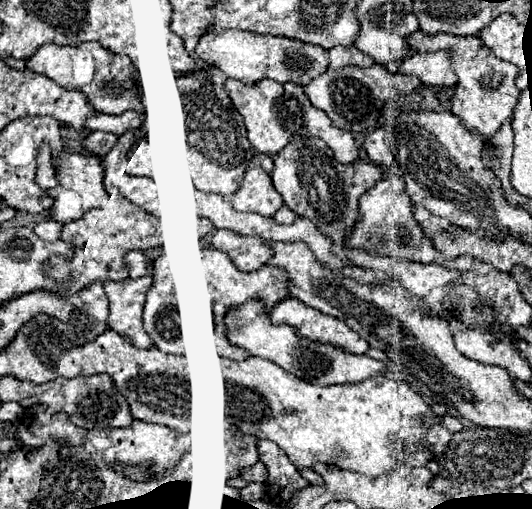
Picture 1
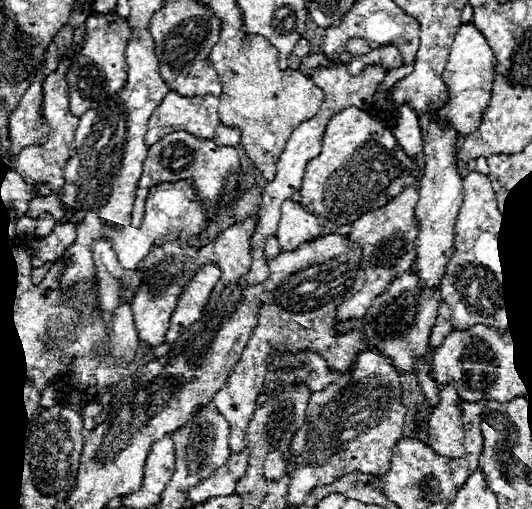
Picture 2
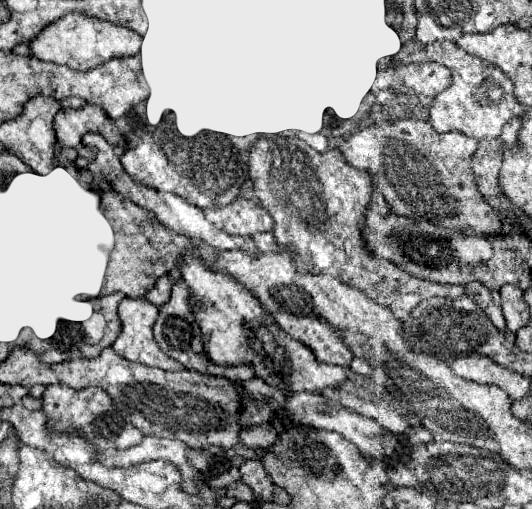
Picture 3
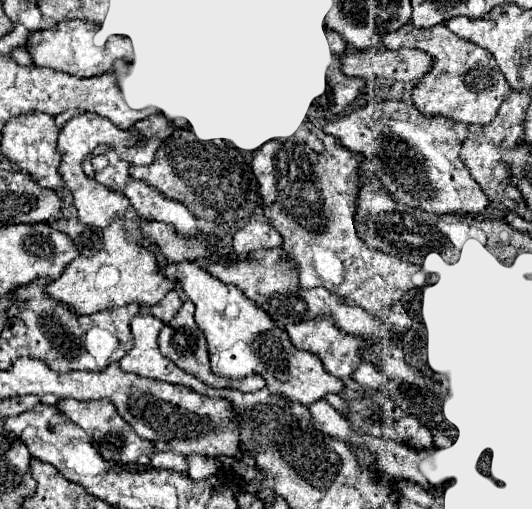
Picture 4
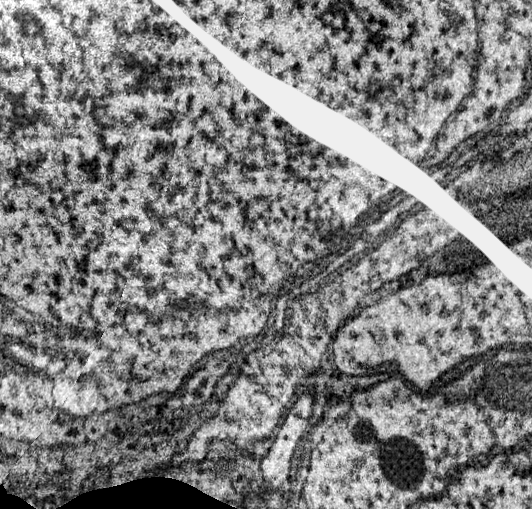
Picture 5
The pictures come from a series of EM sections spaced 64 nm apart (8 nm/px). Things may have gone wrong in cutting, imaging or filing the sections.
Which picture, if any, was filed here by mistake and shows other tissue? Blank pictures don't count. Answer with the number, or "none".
5

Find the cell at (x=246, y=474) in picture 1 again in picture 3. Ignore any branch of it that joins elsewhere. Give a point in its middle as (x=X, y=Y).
(x=243, y=493)

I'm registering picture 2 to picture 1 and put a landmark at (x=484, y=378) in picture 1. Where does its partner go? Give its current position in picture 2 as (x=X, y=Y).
(x=131, y=458)

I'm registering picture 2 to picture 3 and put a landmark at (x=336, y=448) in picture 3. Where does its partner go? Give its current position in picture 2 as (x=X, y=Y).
(x=82, y=325)

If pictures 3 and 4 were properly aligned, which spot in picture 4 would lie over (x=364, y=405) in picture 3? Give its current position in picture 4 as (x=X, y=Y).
(x=371, y=417)

